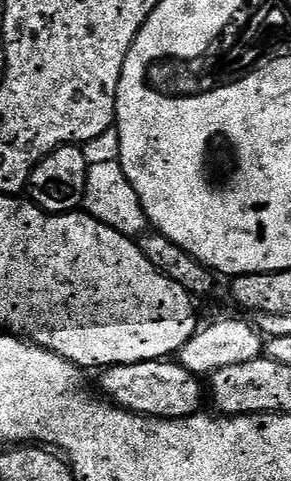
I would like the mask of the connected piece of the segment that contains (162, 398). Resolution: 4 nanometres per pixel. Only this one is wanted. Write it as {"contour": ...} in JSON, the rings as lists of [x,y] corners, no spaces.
{"contour":[[[173,358],[148,360],[134,364],[116,364],[114,368],[100,373],[101,388],[106,397],[119,408],[135,412],[139,416],[154,416],[160,420],[185,420],[202,411],[201,403],[206,403],[207,388],[202,377],[187,370]]]}

